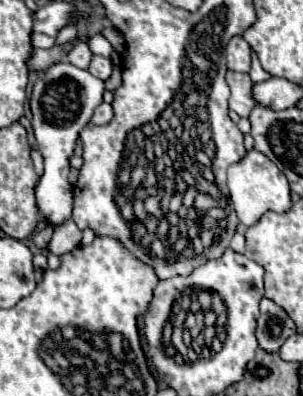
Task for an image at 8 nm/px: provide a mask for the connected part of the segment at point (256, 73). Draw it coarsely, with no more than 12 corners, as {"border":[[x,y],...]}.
{"border":[[252,50],[252,82],[266,81],[271,75],[260,66]]}

